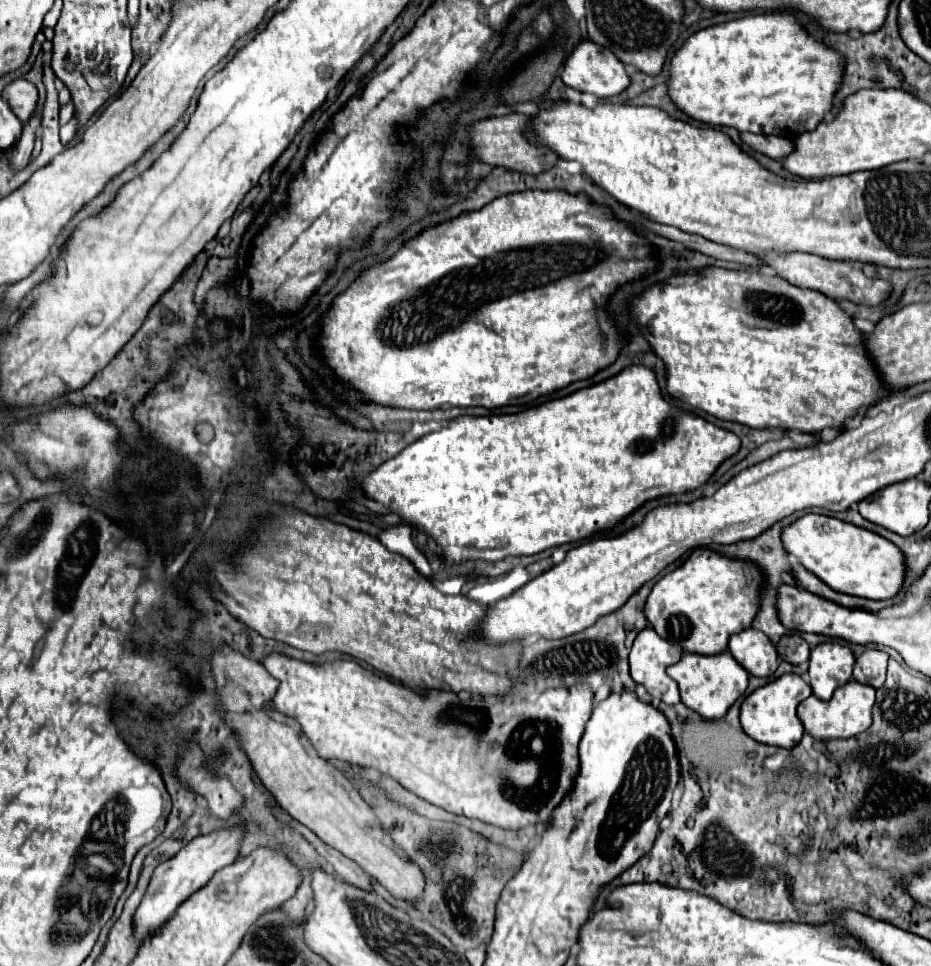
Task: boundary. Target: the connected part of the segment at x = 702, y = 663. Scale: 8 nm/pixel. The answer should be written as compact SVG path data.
M685 652L677 664L671 664L667 668L667 674L679 684L681 702L707 720L723 718L729 706L745 692L749 678L747 670L743 670L743 666L739 666L729 652L721 652L715 656L699 656Z

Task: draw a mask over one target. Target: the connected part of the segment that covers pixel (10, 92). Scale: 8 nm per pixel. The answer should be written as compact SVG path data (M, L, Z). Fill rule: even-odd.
M25 78L13 80L9 86L5 86L3 98L7 100L7 104L11 104L13 114L21 122L27 122L37 108L37 88L31 82L27 82Z

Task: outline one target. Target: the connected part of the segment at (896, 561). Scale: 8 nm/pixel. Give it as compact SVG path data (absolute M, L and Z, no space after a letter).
M805 514L783 530L783 544L833 590L871 600L895 598L905 582L905 556L887 538L821 514Z

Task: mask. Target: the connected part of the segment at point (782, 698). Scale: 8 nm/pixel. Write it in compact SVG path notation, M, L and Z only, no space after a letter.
M783 674L781 678L757 688L741 704L743 730L761 744L793 748L803 736L803 724L797 718L797 706L811 696L811 686L799 674Z

